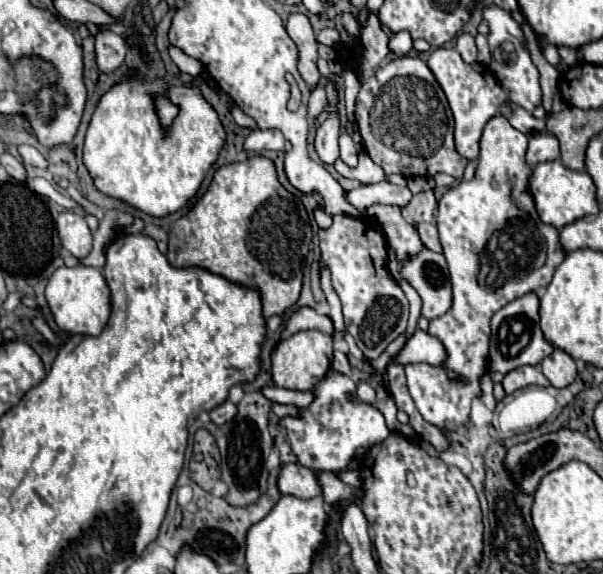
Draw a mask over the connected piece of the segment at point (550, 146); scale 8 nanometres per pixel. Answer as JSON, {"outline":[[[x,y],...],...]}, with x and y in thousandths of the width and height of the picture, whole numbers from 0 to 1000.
{"outline":[[[897,230],[891,237],[881,237],[877,244],[877,272],[874,272],[874,289],[884,293],[897,282],[914,282],[927,275],[927,247],[920,237]]]}

